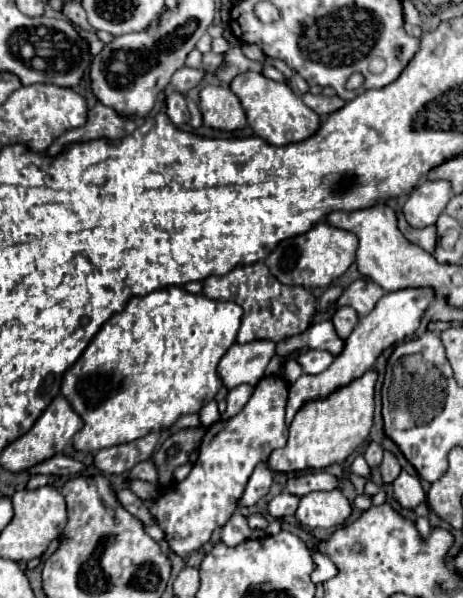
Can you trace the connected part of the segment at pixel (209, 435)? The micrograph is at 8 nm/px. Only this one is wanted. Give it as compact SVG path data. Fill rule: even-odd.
M263 377L247 405L231 419L217 421L205 429L199 447L199 459L195 461L187 479L161 489L161 497L151 501L157 525L165 531L165 539L177 555L189 555L209 541L217 527L223 527L237 509L237 501L245 491L245 485L253 469L265 461L271 451L285 447L285 403L289 383L283 377Z

